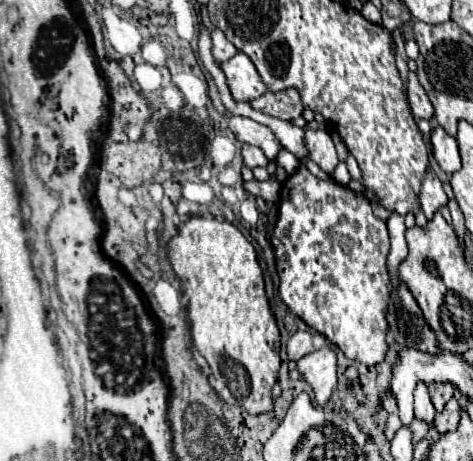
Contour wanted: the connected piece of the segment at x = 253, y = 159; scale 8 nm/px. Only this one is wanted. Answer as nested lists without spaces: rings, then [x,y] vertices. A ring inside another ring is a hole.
[[[244,145],[242,147],[242,157],[244,157],[244,165],[254,169],[254,167],[266,167],[270,161],[266,159],[266,155],[262,153],[262,149],[252,147],[252,145]]]

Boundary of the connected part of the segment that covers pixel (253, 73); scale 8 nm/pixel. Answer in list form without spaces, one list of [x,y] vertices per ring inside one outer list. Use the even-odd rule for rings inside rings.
[[[238,51],[226,63],[222,63],[222,71],[226,75],[228,87],[236,101],[252,101],[268,91],[266,83],[258,75],[254,63],[242,51]]]

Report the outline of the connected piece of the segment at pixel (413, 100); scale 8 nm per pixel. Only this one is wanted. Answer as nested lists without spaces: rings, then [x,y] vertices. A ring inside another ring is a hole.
[[[408,73],[408,103],[410,103],[410,111],[416,119],[426,119],[430,121],[434,117],[434,107],[426,95],[426,91],[422,89],[422,85],[418,83],[416,73]]]

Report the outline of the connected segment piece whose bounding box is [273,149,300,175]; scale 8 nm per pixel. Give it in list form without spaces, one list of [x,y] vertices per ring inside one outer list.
[[[282,149],[279,152],[278,157],[273,162],[283,167],[289,175],[294,173],[294,171],[296,171],[296,169],[300,166],[298,159],[285,149]]]

